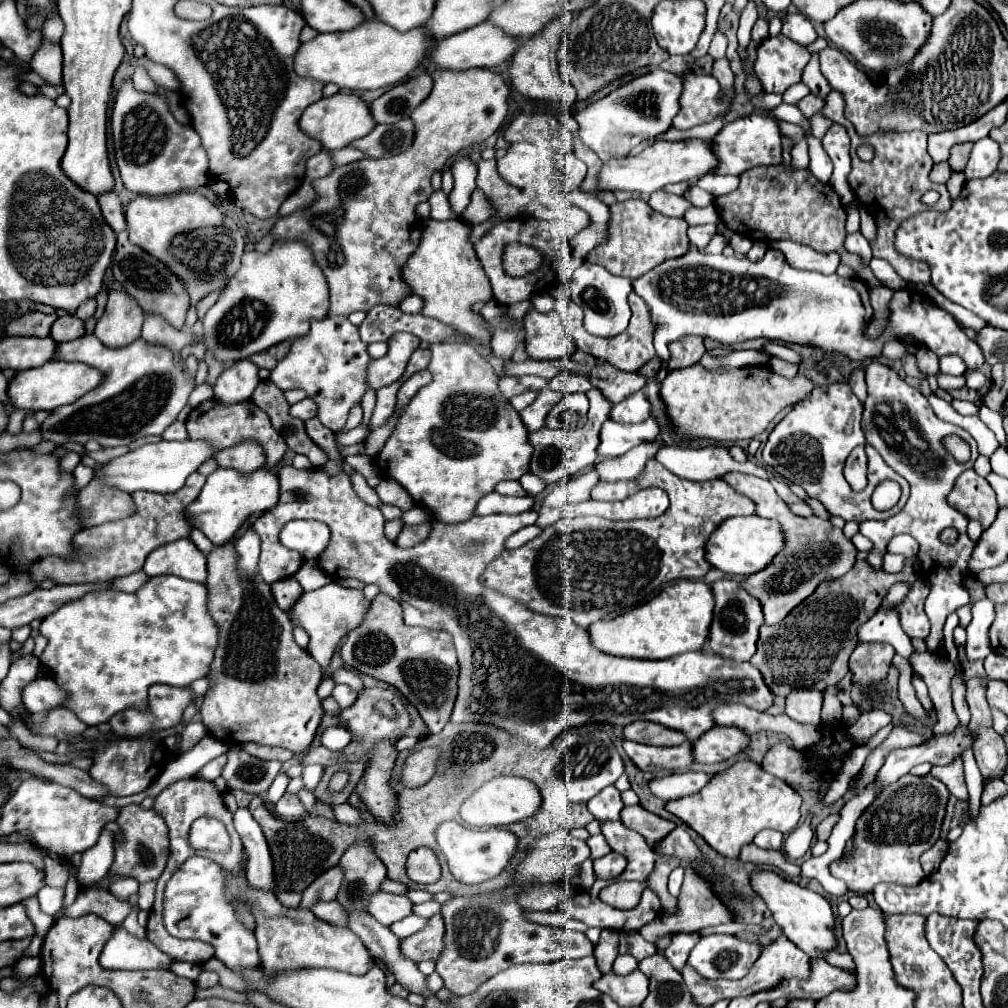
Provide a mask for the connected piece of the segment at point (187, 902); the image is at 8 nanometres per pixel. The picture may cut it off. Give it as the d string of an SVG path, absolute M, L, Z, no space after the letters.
M202 856L188 858L174 872L174 876L170 878L170 882L166 884L166 890L164 890L164 914L162 914L164 916L164 926L176 938L194 938L194 940L202 940L202 942L212 944L214 950L216 950L214 956L220 962L224 962L230 970L242 970L246 966L258 966L260 958L258 958L258 952L256 952L254 932L248 930L240 922L240 918L236 914L236 908L228 900L228 896L226 896L226 886L228 886L226 876L228 876L226 870L220 864L216 864L214 860L210 860L210 858L202 858Z

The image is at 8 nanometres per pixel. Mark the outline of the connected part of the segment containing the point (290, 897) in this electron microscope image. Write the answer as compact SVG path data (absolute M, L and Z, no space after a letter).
M282 890L280 894L276 894L278 900L284 904L284 906L298 906L300 904L300 898L302 894L296 894L294 890Z

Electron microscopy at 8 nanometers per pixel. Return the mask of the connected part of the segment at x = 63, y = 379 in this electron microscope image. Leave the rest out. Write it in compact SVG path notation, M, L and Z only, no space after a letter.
M50 360L38 368L18 370L8 384L8 398L20 410L54 410L58 406L78 400L80 396L90 392L100 380L102 380L102 374L92 366Z

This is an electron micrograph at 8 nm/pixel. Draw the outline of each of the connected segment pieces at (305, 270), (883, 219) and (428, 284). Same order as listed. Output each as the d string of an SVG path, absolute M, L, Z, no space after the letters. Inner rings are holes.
M276 242L268 254L260 252L246 252L242 258L242 266L236 276L228 282L226 290L220 294L218 302L206 312L202 318L204 326L204 344L206 350L214 354L224 366L232 362L246 360L252 354L264 352L284 340L294 340L310 330L312 320L322 320L328 312L328 284L314 262L310 248L304 242Z
M832 90L826 102L828 102L824 106L826 116L832 118L832 120L836 120L838 124L842 124L848 130L850 140L852 140L852 150L850 150L850 154L852 154L852 172L848 174L848 184L850 184L852 192L856 194L858 204L862 208L866 208L870 212L870 216L874 218L874 222L876 222L876 238L870 242L874 256L888 260L894 266L894 270L906 282L910 282L910 284L912 282L930 282L930 274L928 274L930 270L928 270L928 266L924 262L920 264L920 262L914 262L914 260L906 260L904 256L900 256L894 250L894 244L892 244L896 226L904 218L908 218L908 216L912 216L912 214L922 212L922 210L928 208L926 204L920 202L920 198L922 198L922 194L926 190L938 190L940 192L940 200L932 206L934 210L948 210L950 204L952 204L948 188L944 184L934 184L928 178L934 162L932 162L932 158L930 158L930 154L926 150L926 134L924 132L902 132L902 134L890 132L890 134L858 136L856 130L854 130L854 126L842 114L842 110L844 110L842 96L836 90ZM862 144L874 146L874 158L870 162L860 160L858 154L856 154L858 146L862 146Z
M458 218L446 222L428 220L420 246L404 264L402 278L412 292L424 300L424 316L436 318L452 326L456 332L480 340L482 344L490 344L490 332L484 328L484 318L472 310L476 302L492 300L492 290L488 276L484 274L484 268L480 266L480 260L472 248L470 232L472 228Z

